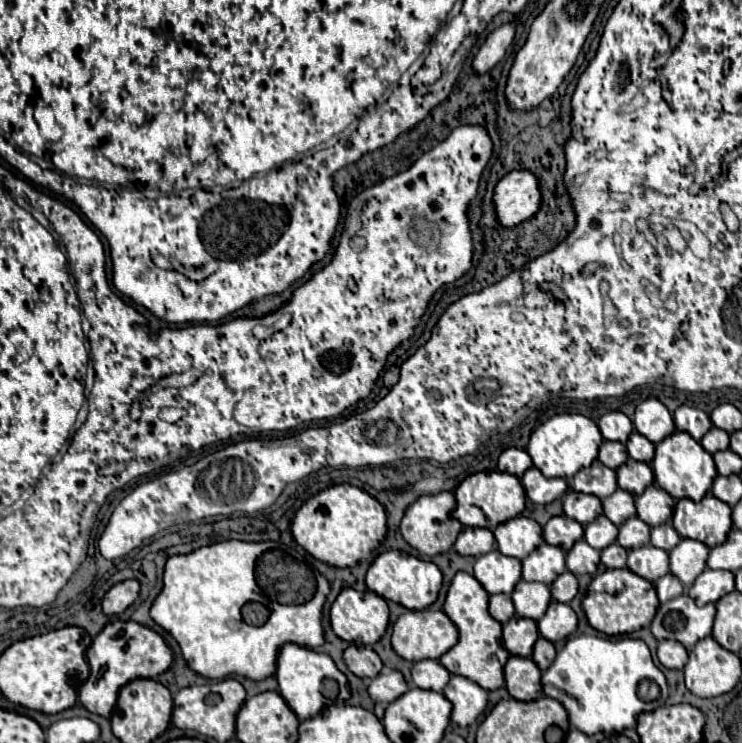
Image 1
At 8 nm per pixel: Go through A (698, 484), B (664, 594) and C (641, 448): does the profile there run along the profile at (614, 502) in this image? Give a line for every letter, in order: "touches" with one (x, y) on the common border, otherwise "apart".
A: apart
B: apart
C: apart

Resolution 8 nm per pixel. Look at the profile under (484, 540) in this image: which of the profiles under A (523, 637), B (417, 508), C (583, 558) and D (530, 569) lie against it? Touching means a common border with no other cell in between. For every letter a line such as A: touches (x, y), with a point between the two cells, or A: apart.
A: apart
B: touches (457, 536)
C: apart
D: apart

